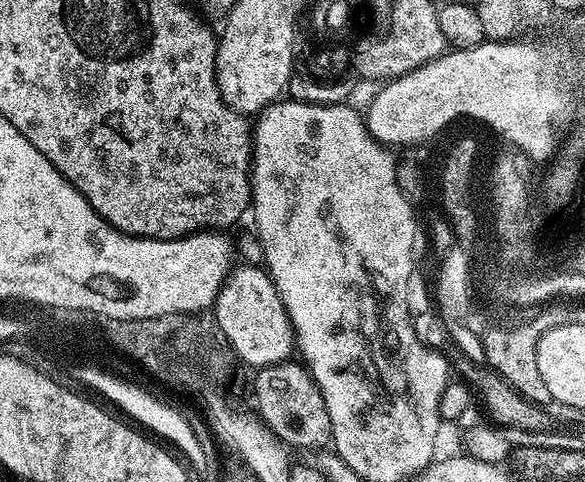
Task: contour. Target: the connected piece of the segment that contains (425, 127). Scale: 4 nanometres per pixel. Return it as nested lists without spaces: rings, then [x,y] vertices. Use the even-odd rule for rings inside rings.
[[[484,40],[470,49],[446,51],[442,57],[427,62],[423,67],[411,71],[402,77],[382,84],[381,89],[372,94],[367,124],[369,133],[386,147],[406,147],[417,142],[428,142],[444,125],[452,123],[456,117],[474,117],[482,121],[489,129],[501,133],[500,140],[510,141],[526,153],[533,163],[546,162],[555,151],[553,147],[553,117],[549,114],[550,102],[537,97],[535,75],[532,68],[521,58],[521,49],[516,43],[502,43]]]

